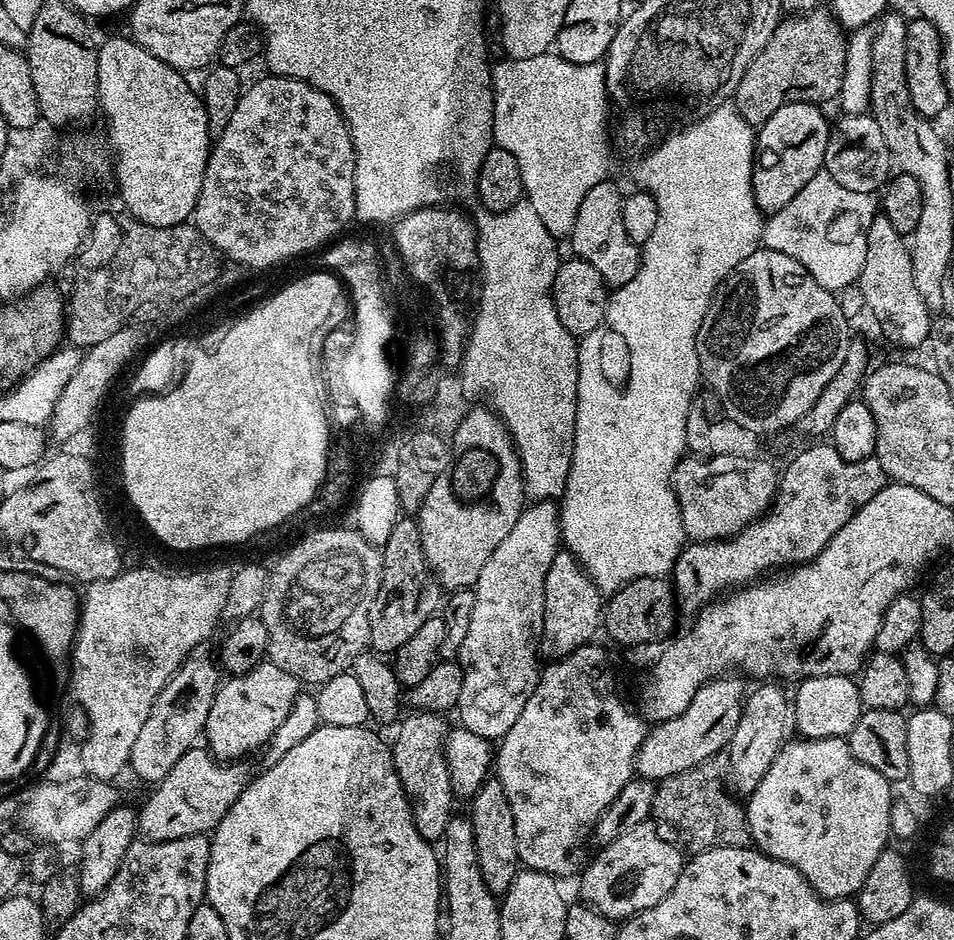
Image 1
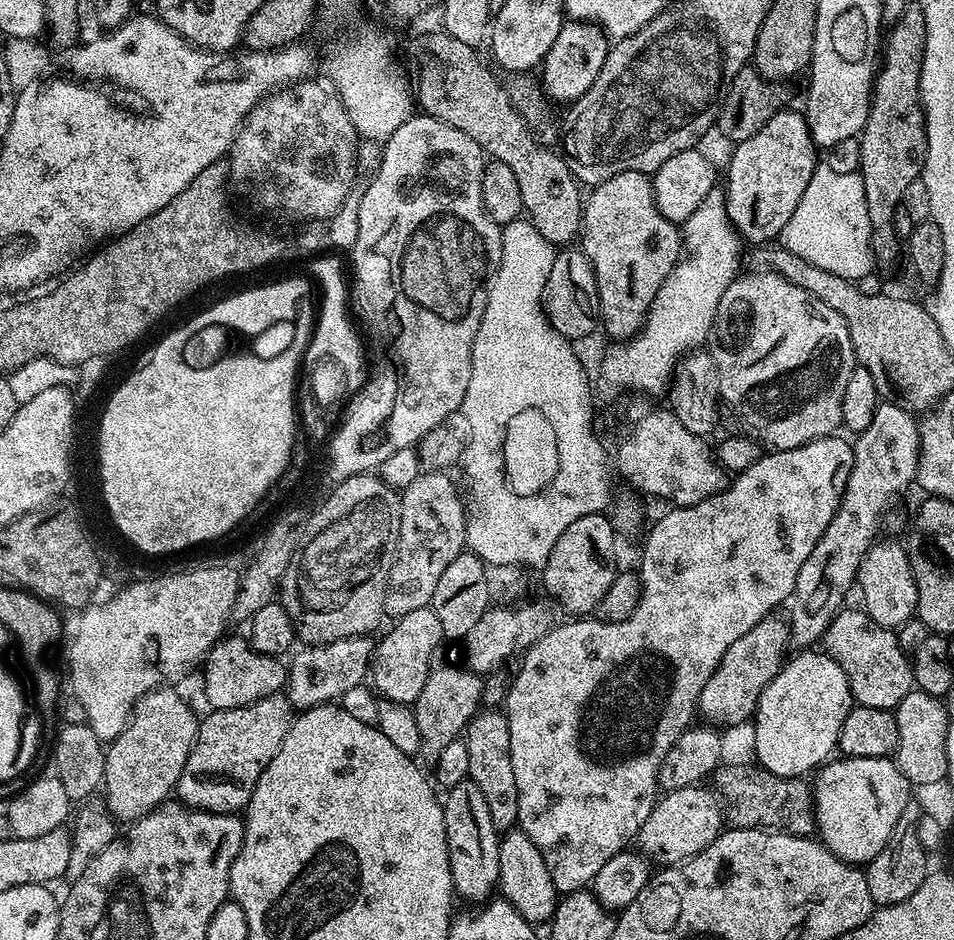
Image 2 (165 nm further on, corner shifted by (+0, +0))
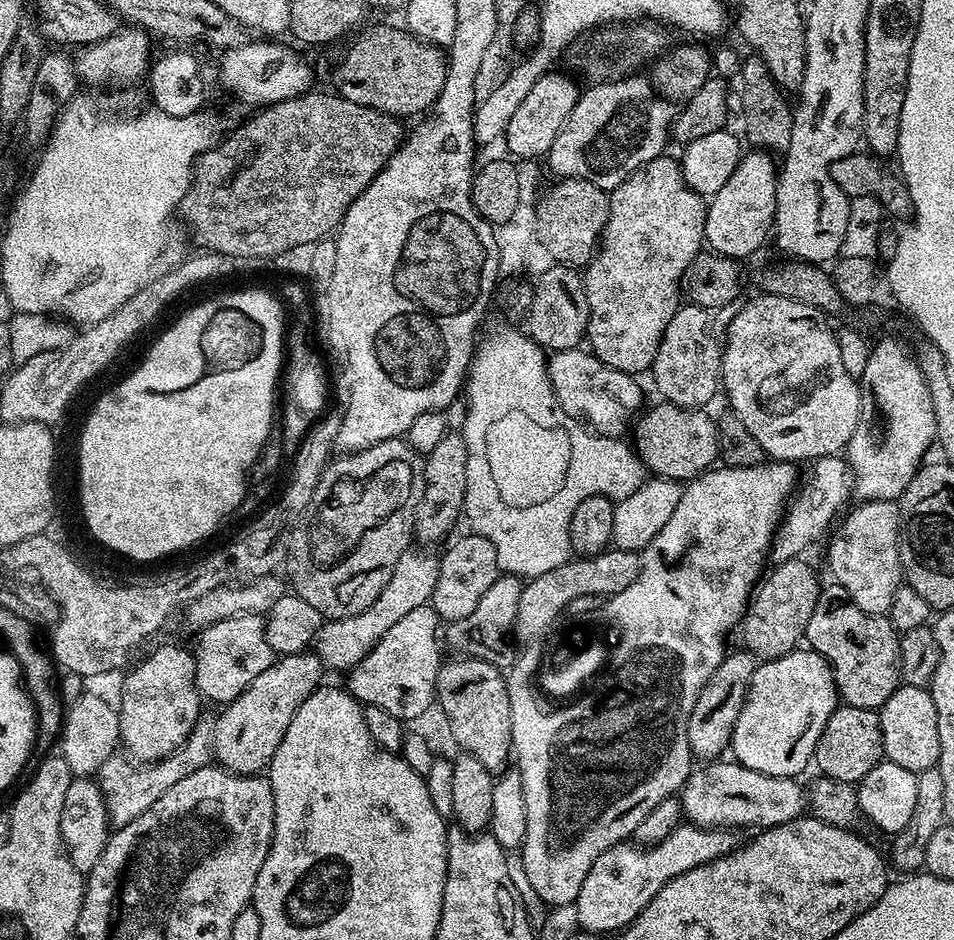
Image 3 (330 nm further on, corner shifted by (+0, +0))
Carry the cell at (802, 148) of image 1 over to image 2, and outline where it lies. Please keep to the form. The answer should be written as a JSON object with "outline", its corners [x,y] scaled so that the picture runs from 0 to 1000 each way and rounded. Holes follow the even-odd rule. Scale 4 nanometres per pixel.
{"outline":[[[826,118],[812,119],[807,130],[803,130],[803,134],[795,138],[795,143],[782,147],[766,159],[767,167],[763,170],[763,193],[757,196],[763,234],[771,241],[771,248],[776,250],[777,256],[784,259],[785,255],[785,261],[788,262],[801,262],[817,252],[820,240],[828,236],[841,205],[845,203],[845,198],[857,178],[857,159],[847,144],[847,129],[838,118]]]}

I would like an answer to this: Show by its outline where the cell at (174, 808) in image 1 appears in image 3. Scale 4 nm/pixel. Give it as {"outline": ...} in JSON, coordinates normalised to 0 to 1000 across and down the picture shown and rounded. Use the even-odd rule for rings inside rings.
{"outline":[[[320,691],[310,698],[295,698],[249,743],[234,750],[231,763],[222,774],[222,802],[230,816],[240,821],[248,821],[251,826],[266,826],[276,822],[285,809],[287,798],[296,789],[296,781],[300,781],[300,772],[304,772],[304,764],[325,743],[330,732],[336,731],[335,723],[342,718],[342,712],[330,693]]]}

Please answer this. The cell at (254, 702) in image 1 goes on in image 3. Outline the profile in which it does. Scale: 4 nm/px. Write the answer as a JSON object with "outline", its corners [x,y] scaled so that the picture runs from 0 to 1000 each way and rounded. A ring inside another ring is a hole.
{"outline":[[[259,651],[233,662],[224,662],[209,673],[210,682],[203,688],[205,700],[205,732],[215,746],[223,745],[227,751],[240,749],[254,734],[287,705],[283,683],[279,683],[277,655]]]}

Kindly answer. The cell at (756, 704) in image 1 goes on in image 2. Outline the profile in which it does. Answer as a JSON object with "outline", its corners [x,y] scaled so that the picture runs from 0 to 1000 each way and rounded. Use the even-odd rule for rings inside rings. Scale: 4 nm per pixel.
{"outline":[[[942,430],[918,431],[912,453],[896,465],[893,472],[895,496],[883,528],[883,534],[866,562],[866,568],[836,606],[836,619],[828,635],[828,685],[834,691],[847,691],[863,682],[870,662],[886,646],[889,629],[897,621],[899,602],[908,585],[919,573],[927,544],[960,511],[964,490],[964,453],[961,444]]]}

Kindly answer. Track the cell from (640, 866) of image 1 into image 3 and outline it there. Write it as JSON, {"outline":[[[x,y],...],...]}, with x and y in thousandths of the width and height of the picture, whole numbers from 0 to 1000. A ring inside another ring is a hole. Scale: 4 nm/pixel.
{"outline":[[[755,806],[737,815],[726,816],[721,831],[712,843],[715,868],[722,877],[734,881],[800,883],[840,871],[845,864],[845,838],[838,829],[828,826],[795,823],[773,813],[770,807]]]}

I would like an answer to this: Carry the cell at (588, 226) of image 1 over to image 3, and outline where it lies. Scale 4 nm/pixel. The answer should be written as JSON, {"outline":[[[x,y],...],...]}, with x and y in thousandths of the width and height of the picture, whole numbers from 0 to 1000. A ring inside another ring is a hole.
{"outline":[[[697,164],[677,172],[660,185],[637,210],[637,235],[621,277],[611,286],[612,307],[616,322],[614,366],[622,378],[644,394],[664,398],[678,397],[688,385],[690,368],[702,338],[715,324],[715,299],[723,279],[739,263],[738,241],[742,219],[719,194],[712,169]]]}

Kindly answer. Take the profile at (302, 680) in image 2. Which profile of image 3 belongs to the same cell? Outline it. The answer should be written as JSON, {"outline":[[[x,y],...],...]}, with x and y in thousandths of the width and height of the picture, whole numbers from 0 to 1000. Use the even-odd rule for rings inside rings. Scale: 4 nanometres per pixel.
{"outline":[[[435,585],[422,587],[409,619],[405,619],[400,632],[396,632],[396,636],[387,647],[379,649],[379,653],[371,653],[367,657],[344,660],[335,667],[329,682],[329,693],[341,712],[368,713],[375,703],[384,700],[384,696],[388,696],[388,691],[400,679],[400,674],[405,674],[405,670],[409,670],[409,666],[413,666],[417,657],[426,657],[430,649],[438,649],[438,645],[450,641],[460,605],[461,591],[458,588]]]}

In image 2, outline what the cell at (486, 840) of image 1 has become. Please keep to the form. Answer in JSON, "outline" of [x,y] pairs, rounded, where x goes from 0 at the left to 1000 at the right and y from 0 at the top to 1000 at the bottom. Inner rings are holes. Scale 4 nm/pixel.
{"outline":[[[504,755],[496,762],[485,784],[488,798],[492,800],[492,821],[490,829],[505,840],[509,859],[514,861],[514,870],[518,874],[520,884],[527,887],[538,880],[543,873],[543,832],[539,832],[539,811],[535,811],[535,777],[532,763],[527,756],[510,757]]]}

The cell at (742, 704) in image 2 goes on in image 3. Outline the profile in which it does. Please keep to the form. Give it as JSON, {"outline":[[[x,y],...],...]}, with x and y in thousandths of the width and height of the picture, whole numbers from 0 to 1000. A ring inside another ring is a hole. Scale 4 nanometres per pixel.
{"outline":[[[843,594],[820,596],[812,603],[794,620],[778,656],[779,688],[798,703],[822,698],[843,681],[843,671],[849,653],[853,653],[862,624],[862,618]]]}

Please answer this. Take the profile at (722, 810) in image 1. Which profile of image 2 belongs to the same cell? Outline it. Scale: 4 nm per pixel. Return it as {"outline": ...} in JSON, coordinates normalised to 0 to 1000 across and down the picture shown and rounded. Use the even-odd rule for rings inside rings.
{"outline":[[[771,813],[749,822],[748,838],[757,848],[761,872],[769,881],[799,881],[850,890],[855,885],[855,862],[851,853],[852,835],[836,826],[812,826],[802,817]]]}

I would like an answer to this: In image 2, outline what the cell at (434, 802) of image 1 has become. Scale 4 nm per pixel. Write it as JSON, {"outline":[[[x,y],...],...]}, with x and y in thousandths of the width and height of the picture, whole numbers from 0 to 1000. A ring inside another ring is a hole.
{"outline":[[[458,705],[449,715],[447,730],[442,730],[442,738],[438,738],[434,756],[441,781],[440,800],[451,806],[458,806],[463,798],[483,786],[491,769],[500,757],[504,756],[503,744],[507,740],[507,728],[504,716],[496,715],[490,709],[481,711],[478,706]]]}

